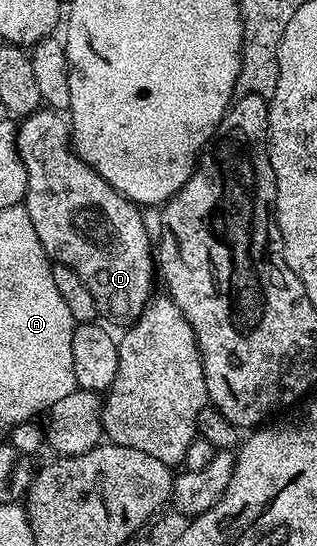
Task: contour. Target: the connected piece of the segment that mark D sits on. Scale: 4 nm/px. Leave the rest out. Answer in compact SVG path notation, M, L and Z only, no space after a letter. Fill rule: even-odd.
M41 108L29 114L19 123L16 133L16 147L20 149L20 159L26 170L26 180L28 181L28 191L24 197L23 206L30 212L30 221L34 223L34 232L38 232L38 240L42 240L42 248L48 253L49 258L55 260L59 265L66 268L74 268L74 272L78 272L78 280L82 280L82 284L86 284L86 288L90 292L90 296L94 296L97 307L101 311L109 310L116 318L128 318L134 320L144 311L144 305L153 297L152 291L152 274L154 278L154 238L148 235L148 226L144 223L141 207L135 202L131 202L128 198L124 198L110 184L106 184L106 180L102 180L102 176L98 176L96 172L87 166L80 157L76 155L76 151L70 141L70 126L67 121L64 122L59 113L51 108Z

